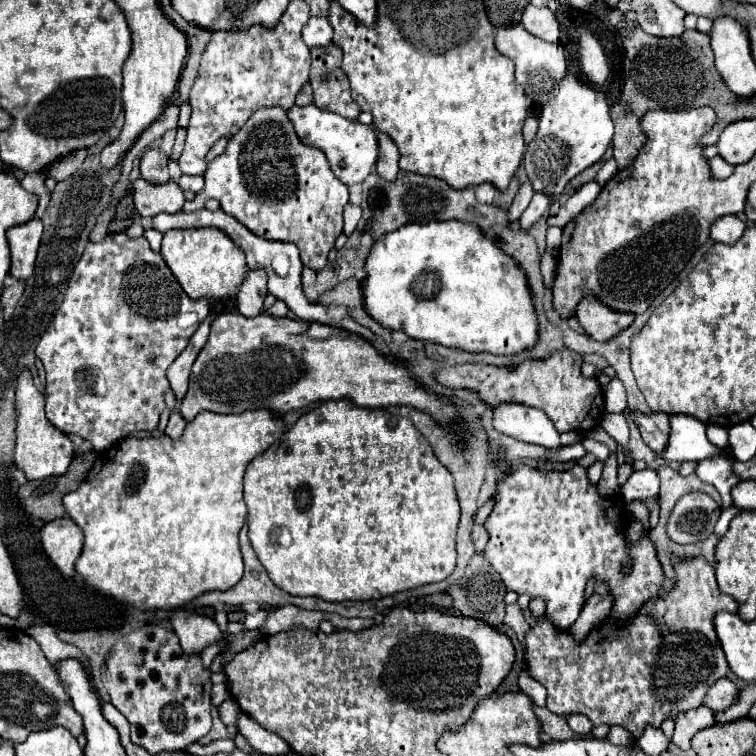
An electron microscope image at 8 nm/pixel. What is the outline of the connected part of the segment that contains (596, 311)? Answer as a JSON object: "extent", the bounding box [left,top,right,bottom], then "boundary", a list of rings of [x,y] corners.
{"extent":[576,295,634,341],"boundary":[[[586,295],[576,307],[576,319],[590,337],[594,337],[596,341],[608,341],[612,335],[616,335],[616,331],[632,325],[634,315],[614,311],[598,301],[598,297]]]}

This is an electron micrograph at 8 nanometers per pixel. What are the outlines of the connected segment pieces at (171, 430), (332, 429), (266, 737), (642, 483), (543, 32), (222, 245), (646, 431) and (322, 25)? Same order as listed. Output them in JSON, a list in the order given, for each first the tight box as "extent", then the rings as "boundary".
[{"extent":[166,411,186,439],"boundary":[[[174,411],[174,413],[170,415],[170,423],[168,423],[168,427],[166,427],[166,435],[172,437],[172,439],[178,439],[178,437],[182,435],[184,427],[186,427],[186,421],[182,419],[182,415],[180,415],[178,411]]]},{"extent":[244,399,460,601],"boundary":[[[352,399],[326,401],[322,407],[302,415],[270,449],[252,459],[244,475],[244,501],[248,507],[248,537],[250,543],[266,567],[270,579],[290,595],[312,595],[324,601],[354,601],[354,599],[378,599],[394,595],[398,591],[408,591],[420,585],[444,581],[456,565],[456,527],[460,519],[460,507],[454,491],[454,479],[446,467],[436,459],[428,441],[420,435],[414,423],[406,417],[392,415],[384,408],[360,409]]]},{"extent":[238,713,290,755],"boundary":[[[242,713],[240,719],[238,719],[238,733],[244,735],[246,741],[248,741],[258,753],[266,753],[266,755],[286,755],[286,753],[290,751],[288,743],[286,743],[282,737],[278,737],[278,735],[266,731],[266,729],[262,729],[262,727],[260,727],[250,715],[246,715],[246,713]]]},{"extent":[620,469,660,503],"boundary":[[[644,469],[644,471],[634,471],[628,479],[628,483],[620,489],[622,497],[626,503],[632,499],[648,499],[656,497],[660,491],[660,475],[654,469]]]},{"extent":[522,5,560,41],"boundary":[[[528,5],[522,13],[522,25],[532,35],[544,39],[544,41],[558,41],[560,39],[560,27],[556,21],[556,15],[548,7],[534,7]]]},{"extent":[160,227,248,299],"boundary":[[[212,227],[172,229],[164,233],[160,253],[190,299],[232,297],[248,273],[244,253],[232,243],[232,239],[228,239],[228,235],[224,235],[224,231],[216,231]]]},{"extent":[634,413,670,455],"boundary":[[[634,413],[634,421],[640,427],[642,439],[646,441],[646,445],[656,453],[662,455],[668,439],[670,439],[670,423],[668,423],[668,415],[664,413],[652,413],[652,415],[644,415],[644,413]]]},{"extent":[302,17,332,47],"boundary":[[[312,17],[302,29],[304,43],[312,47],[328,47],[332,43],[332,27],[326,17]]]}]

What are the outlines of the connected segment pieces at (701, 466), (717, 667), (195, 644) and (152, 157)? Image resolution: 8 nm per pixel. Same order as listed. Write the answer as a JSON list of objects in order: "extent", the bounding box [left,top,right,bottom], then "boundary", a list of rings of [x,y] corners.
[{"extent":[696,457,738,507],"boundary":[[[730,457],[696,461],[696,475],[700,477],[700,481],[712,483],[720,491],[724,507],[732,505],[730,489],[738,483],[738,477],[732,473],[732,459]]]},{"extent":[526,557,738,739],"boundary":[[[698,557],[684,563],[676,561],[676,571],[676,587],[666,597],[644,605],[626,629],[606,619],[600,627],[592,629],[592,633],[582,643],[576,643],[568,633],[560,635],[552,625],[546,623],[548,619],[540,619],[530,629],[526,635],[528,671],[532,669],[530,675],[548,689],[546,705],[552,713],[582,713],[594,725],[620,725],[638,739],[646,725],[660,727],[664,719],[674,719],[680,711],[702,705],[708,689],[718,679],[726,677],[730,669],[714,629],[714,617],[718,611],[738,613],[738,603],[732,597],[720,593],[714,569],[706,563],[706,559]]]},{"extent":[172,611,222,655],"boundary":[[[178,611],[172,617],[172,627],[180,639],[180,645],[188,655],[200,653],[204,647],[218,643],[222,639],[222,631],[218,629],[218,623],[210,617]]]},{"extent":[140,149,170,185],"boundary":[[[150,149],[142,155],[140,159],[140,171],[142,171],[142,177],[150,183],[158,183],[158,185],[164,185],[170,181],[168,177],[168,169],[166,169],[166,153],[158,151],[158,149]]]}]

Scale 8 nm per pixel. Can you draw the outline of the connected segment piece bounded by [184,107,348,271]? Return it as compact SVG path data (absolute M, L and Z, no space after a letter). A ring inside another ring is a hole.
M264 107L264 109L258 109L258 111L248 119L248 123L228 141L224 153L218 155L216 159L212 159L212 161L208 163L208 171L204 173L204 179L206 179L204 189L196 195L196 199L194 199L194 201L186 201L186 205L184 205L184 211L186 211L186 213L190 213L190 211L194 211L194 209L202 209L208 199L214 199L214 197L216 197L216 199L220 201L222 209L228 211L228 215L236 217L236 219L238 219L244 227L248 227L254 235L264 237L264 239L274 239L274 241L292 241L292 243L300 249L300 257L302 257L302 263L304 263L306 267L318 271L318 269L322 269L322 267L328 263L328 253L330 253L330 249L334 247L336 237L342 233L342 211L344 211L344 205L348 203L348 187L346 187L344 183L340 183L340 179L336 179L336 175L334 175L332 169L330 169L330 163L328 163L326 155L324 155L318 147L310 147L310 145L306 145L306 143L300 141L300 137L298 137L296 131L294 131L292 121L288 119L288 109L284 109L284 107Z

